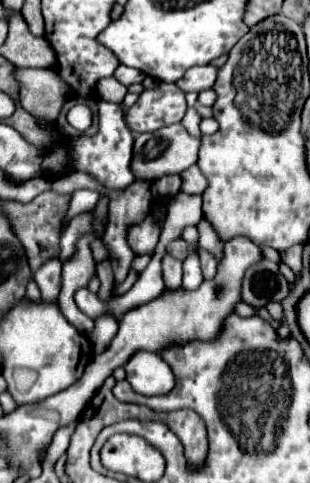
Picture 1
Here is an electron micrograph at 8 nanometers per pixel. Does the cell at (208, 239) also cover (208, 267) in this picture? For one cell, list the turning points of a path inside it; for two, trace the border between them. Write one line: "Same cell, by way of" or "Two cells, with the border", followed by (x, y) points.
Two cells, with the border (199, 247), (208, 249), (211, 253), (213, 253), (213, 255), (215, 255), (217, 261), (219, 261)

